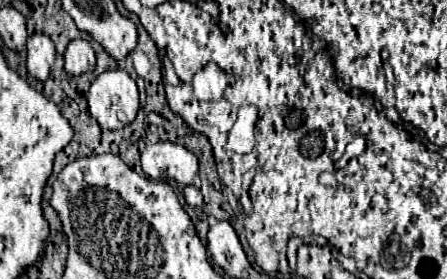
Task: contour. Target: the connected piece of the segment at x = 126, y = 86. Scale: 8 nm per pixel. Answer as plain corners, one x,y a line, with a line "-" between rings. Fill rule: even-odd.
125,70
103,72
91,84
87,102
91,116
103,130
125,128
139,112
137,84

